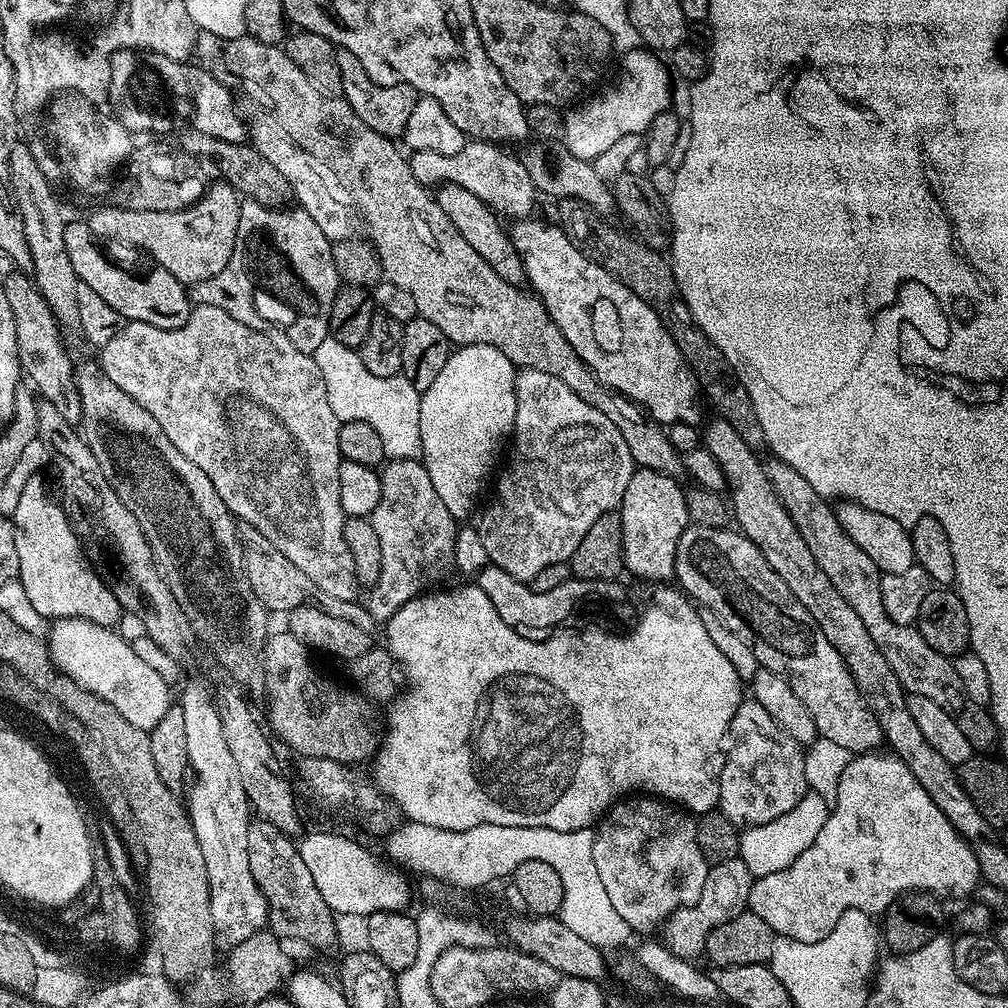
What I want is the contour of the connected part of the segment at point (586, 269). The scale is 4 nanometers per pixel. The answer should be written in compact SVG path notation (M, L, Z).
M520 218L513 223L516 225L511 225L510 235L512 244L524 262L524 274L527 283L529 285L532 283L530 285L531 291L542 301L545 310L550 314L550 318L558 326L558 330L562 330L566 342L570 342L570 346L574 346L574 354L578 354L578 358L582 358L582 362L594 373L597 380L601 380L605 386L614 389L615 392L623 392L629 400L635 402L643 411L647 412L657 424L667 426L669 424L677 424L678 422L686 422L687 424L699 425L701 423L700 400L702 404L700 385L696 382L696 375L693 374L692 368L682 358L682 350L678 350L678 346L674 346L674 338L670 338L666 326L662 326L658 314L654 314L654 310L650 306L646 306L646 302L642 302L642 298L638 298L638 294L631 292L617 276L612 275L612 273L606 271L602 266L598 266L585 252L581 252L573 244L572 239L568 237L567 232L560 227L559 223L543 224L542 221L536 219Z

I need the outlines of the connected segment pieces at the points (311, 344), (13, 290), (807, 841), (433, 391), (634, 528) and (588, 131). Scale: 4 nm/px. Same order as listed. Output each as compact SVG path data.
M241 199L236 245L226 270L206 282L191 285L190 300L193 305L218 306L218 310L226 310L230 318L238 318L238 322L251 328L267 326L279 330L294 342L294 346L298 346L298 350L315 354L318 346L329 339L330 310L342 281L334 266L333 241L322 234L322 229L310 214L306 214L306 210L298 206L293 207L293 212L290 209L288 206L271 208L262 206L257 200Z
M19 270L11 271L2 277L2 283L5 286L5 296L10 304L10 311L14 316L20 371L27 379L28 376L32 379L31 387L47 403L58 406L66 422L74 426L79 425L82 402L76 385L76 369L73 357L68 357L68 352L60 341L61 327L53 316L50 306L46 304L46 299L36 289L33 277Z
M812 791L807 792L798 806L782 814L782 818L745 827L740 838L739 859L746 862L753 877L774 874L774 870L786 870L786 866L790 866L794 858L798 858L798 854L802 854L802 850L806 850L814 842L814 838L818 838L818 830L822 830L829 811L822 798Z
M466 344L457 347L449 355L446 366L438 370L438 378L434 378L434 382L430 382L428 389L421 395L422 463L430 474L430 482L434 482L434 491L438 498L442 498L442 506L446 506L446 510L450 510L457 521L467 521L464 519L471 514L488 475L490 480L497 467L496 455L499 454L500 447L503 444L505 447L506 441L513 435L517 371L517 365L512 364L510 358L502 354L502 350L489 344Z
M637 467L630 478L630 486L626 486L626 494L618 509L622 522L624 567L640 580L671 581L676 575L678 538L682 538L690 523L685 489L680 488L680 482L677 477Z
M644 46L627 49L623 56L620 77L601 96L589 95L581 108L573 107L564 117L563 147L580 159L598 158L622 134L643 134L658 114L669 111L674 80L665 61Z

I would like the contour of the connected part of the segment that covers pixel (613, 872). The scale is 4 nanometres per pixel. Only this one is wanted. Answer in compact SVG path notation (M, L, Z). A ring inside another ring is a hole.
M647 794L613 803L595 825L592 853L610 903L636 934L654 933L674 910L698 902L710 867L698 846L696 820L687 811Z

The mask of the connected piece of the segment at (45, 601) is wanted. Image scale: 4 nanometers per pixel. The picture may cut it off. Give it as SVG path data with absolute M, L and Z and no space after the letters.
M43 475L30 478L22 489L18 510L11 521L16 526L16 545L20 574L18 581L25 587L30 604L38 614L55 622L66 618L82 618L95 624L119 625L122 615L120 600L100 581L100 576L88 565L84 548L68 521L68 516L56 505L44 485Z

